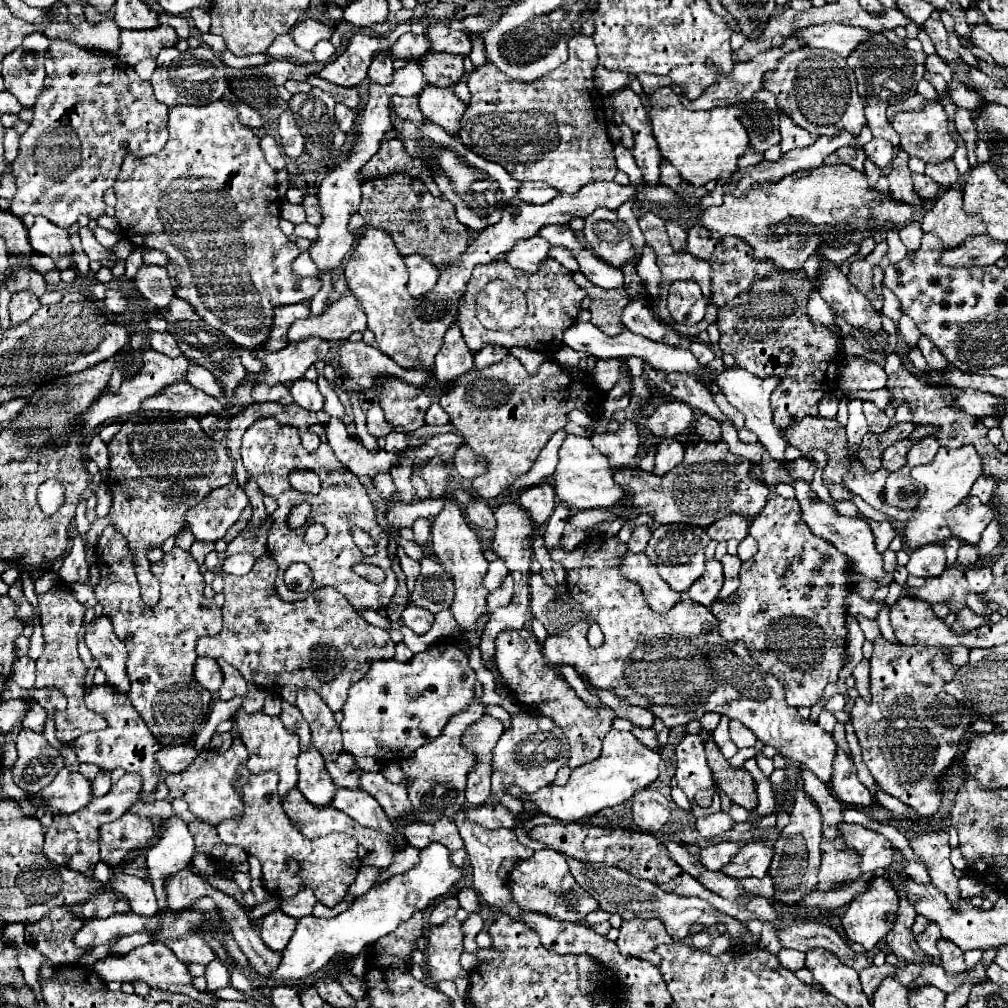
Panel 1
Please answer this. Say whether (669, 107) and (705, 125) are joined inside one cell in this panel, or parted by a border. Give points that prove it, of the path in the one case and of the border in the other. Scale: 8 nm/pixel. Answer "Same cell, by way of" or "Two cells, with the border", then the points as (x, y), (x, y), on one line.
Same cell, by way of (685, 116)

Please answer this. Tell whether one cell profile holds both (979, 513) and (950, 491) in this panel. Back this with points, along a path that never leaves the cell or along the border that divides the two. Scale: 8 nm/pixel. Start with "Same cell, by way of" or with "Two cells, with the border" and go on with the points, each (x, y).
Two cells, with the border (952, 537), (952, 531), (950, 530), (946, 514), (952, 508), (958, 506), (966, 496), (970, 495)

